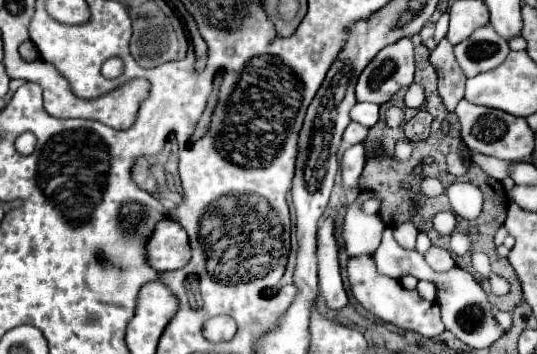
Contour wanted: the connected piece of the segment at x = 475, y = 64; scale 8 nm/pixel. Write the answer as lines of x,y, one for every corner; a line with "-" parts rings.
490,25
474,31
466,41
454,47
454,55
468,77
498,67
510,53
506,39
502,39

